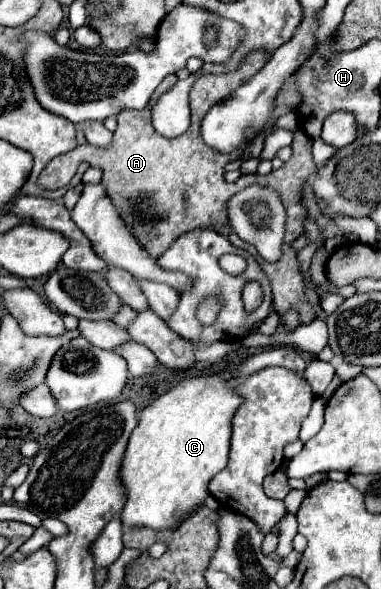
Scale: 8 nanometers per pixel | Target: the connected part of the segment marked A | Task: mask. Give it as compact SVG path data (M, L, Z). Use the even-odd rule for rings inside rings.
M256 49L252 53L246 55L246 59L242 61L242 65L230 73L222 73L222 75L202 75L200 79L196 79L196 83L190 89L190 111L192 111L192 125L186 133L182 133L180 137L174 139L166 139L160 137L156 133L156 129L152 127L150 121L150 111L152 105L160 99L162 93L170 91L176 83L176 75L168 75L156 89L156 97L152 99L152 103L142 109L142 111L122 111L118 115L118 127L114 131L112 143L108 147L94 147L94 145L80 145L64 155L58 155L56 159L52 159L44 168L40 177L38 177L38 185L42 189L60 189L68 185L75 175L78 163L80 161L88 161L92 167L102 169L102 181L100 185L104 187L106 195L112 199L116 211L120 213L120 217L124 219L128 231L138 239L138 243L142 245L142 249L148 251L150 257L160 257L160 253L166 251L166 247L178 239L182 233L196 229L196 227L210 227L216 229L218 233L226 235L230 239L232 245L250 251L252 255L256 253L252 245L244 243L234 229L230 227L228 221L228 211L226 211L226 203L234 197L234 193L250 187L250 185L264 185L274 189L284 207L286 207L286 230L284 235L284 245L282 245L282 257L276 263L268 263L262 257L256 257L256 261L260 263L260 267L264 269L264 273L268 275L270 287L272 287L272 299L274 299L274 309L282 315L288 309L296 307L302 315L302 323L310 323L316 315L314 309L306 303L304 297L304 281L302 281L302 273L296 261L296 251L290 249L290 241L294 241L298 235L304 231L303 222L306 217L306 209L300 203L302 199L302 187L308 181L310 175L316 173L314 163L312 163L312 139L307 136L303 130L296 132L292 141L292 156L281 168L273 170L266 176L260 175L242 175L236 183L226 183L224 179L224 165L230 161L240 159L240 153L220 153L216 149L210 149L200 135L200 125L202 119L206 117L206 113L220 101L224 101L230 93L234 93L240 85L244 85L244 81L248 81L250 77L254 77L254 73L258 73L268 61L270 61L270 53ZM140 209L144 215L150 215L148 219L140 219Z

